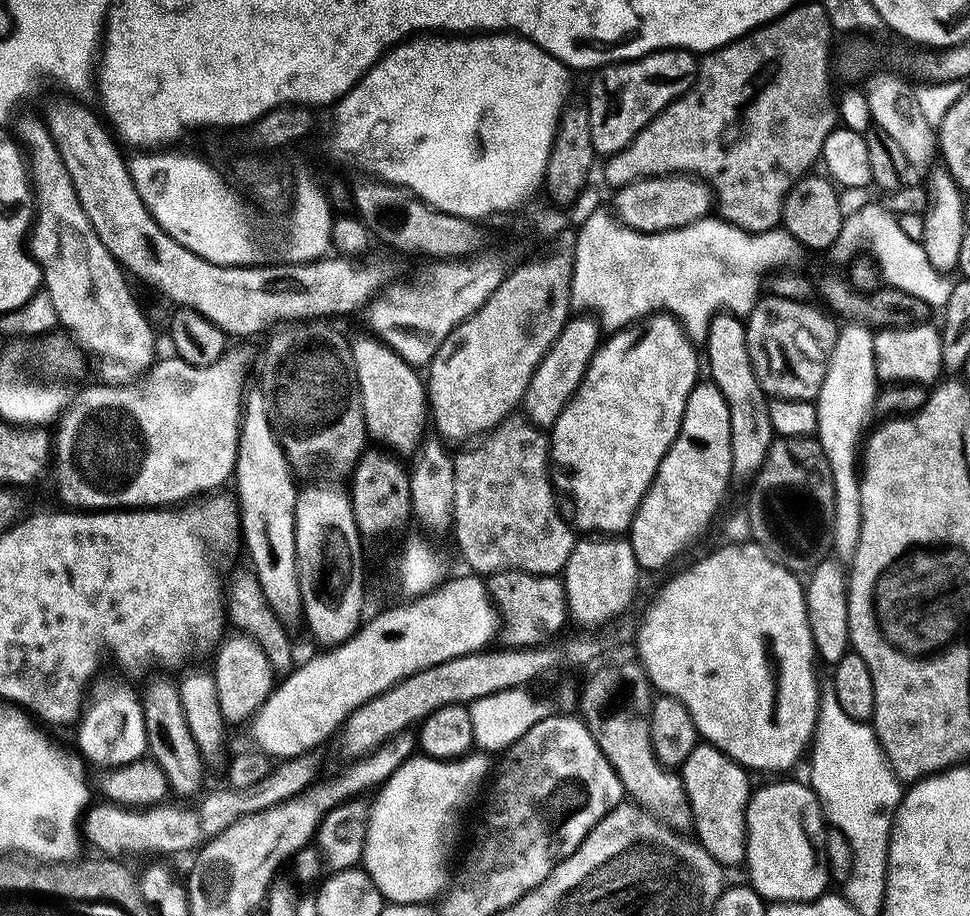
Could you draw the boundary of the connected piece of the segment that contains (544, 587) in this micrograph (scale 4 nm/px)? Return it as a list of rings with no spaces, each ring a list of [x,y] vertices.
[[[499,572],[487,577],[486,585],[492,603],[502,621],[505,649],[538,648],[555,641],[569,623],[568,599],[563,579],[554,576],[531,576],[525,572]]]

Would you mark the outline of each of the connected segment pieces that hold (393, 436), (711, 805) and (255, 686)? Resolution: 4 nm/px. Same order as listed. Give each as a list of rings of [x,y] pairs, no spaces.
[[[367,339],[355,341],[352,344],[352,353],[369,437],[397,457],[415,457],[426,439],[424,427],[429,427],[430,424],[428,389],[425,381],[417,369],[411,368],[397,352],[390,350],[381,340]]]
[[[704,742],[686,758],[682,775],[700,844],[725,869],[741,867],[748,858],[748,808],[754,791],[748,769]]]
[[[229,635],[219,645],[218,651],[215,653],[215,655],[217,654],[216,670],[214,669],[222,714],[227,723],[232,726],[234,724],[247,725],[260,711],[260,707],[272,696],[274,687],[274,673],[262,646],[258,646],[258,642],[251,636],[235,635]]]

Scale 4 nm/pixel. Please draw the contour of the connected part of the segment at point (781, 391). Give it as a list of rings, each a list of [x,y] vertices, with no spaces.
[[[769,295],[746,317],[750,362],[762,390],[771,399],[815,402],[820,398],[841,325],[823,307],[816,307],[815,303]]]

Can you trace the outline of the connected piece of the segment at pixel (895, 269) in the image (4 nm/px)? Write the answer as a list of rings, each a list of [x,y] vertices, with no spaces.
[[[874,202],[869,208],[860,208],[844,221],[844,229],[838,238],[834,256],[840,260],[852,262],[861,255],[860,248],[870,254],[882,277],[883,283],[890,288],[897,288],[914,298],[928,304],[929,309],[942,310],[950,302],[953,281],[945,273],[934,270],[930,258],[926,258],[923,243],[909,238],[902,231],[899,219]]]

